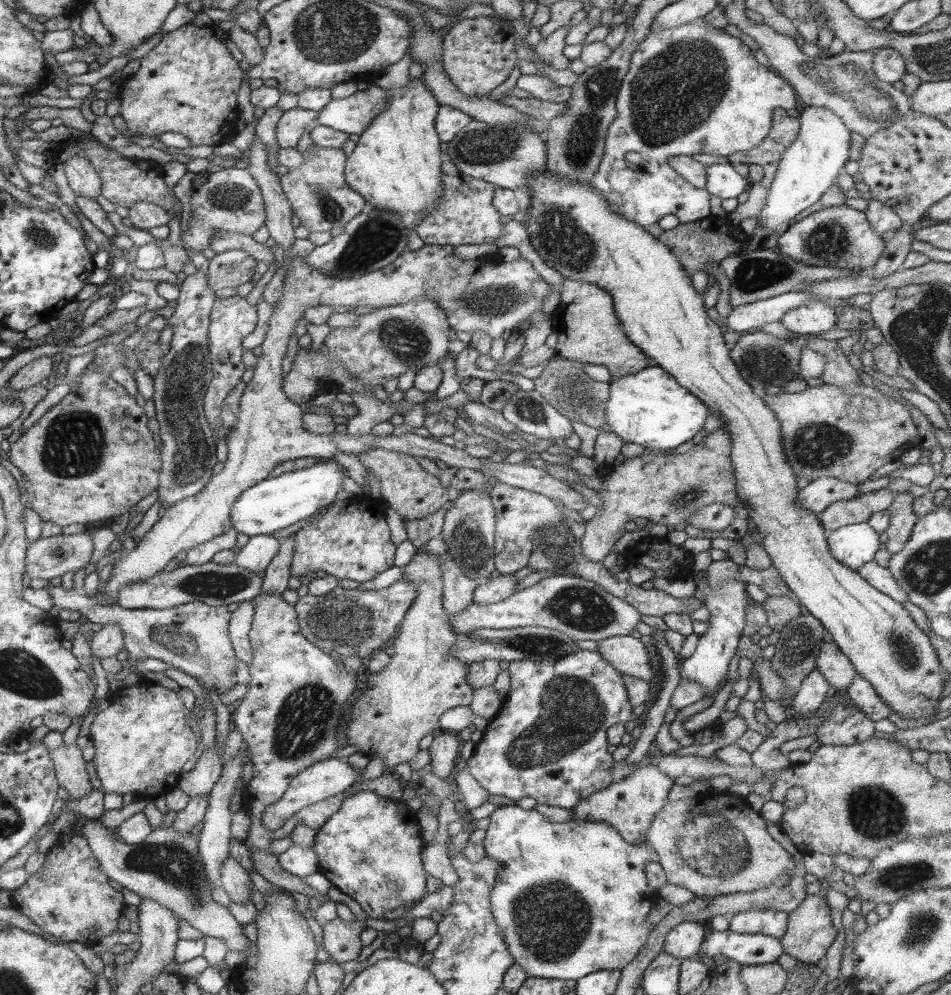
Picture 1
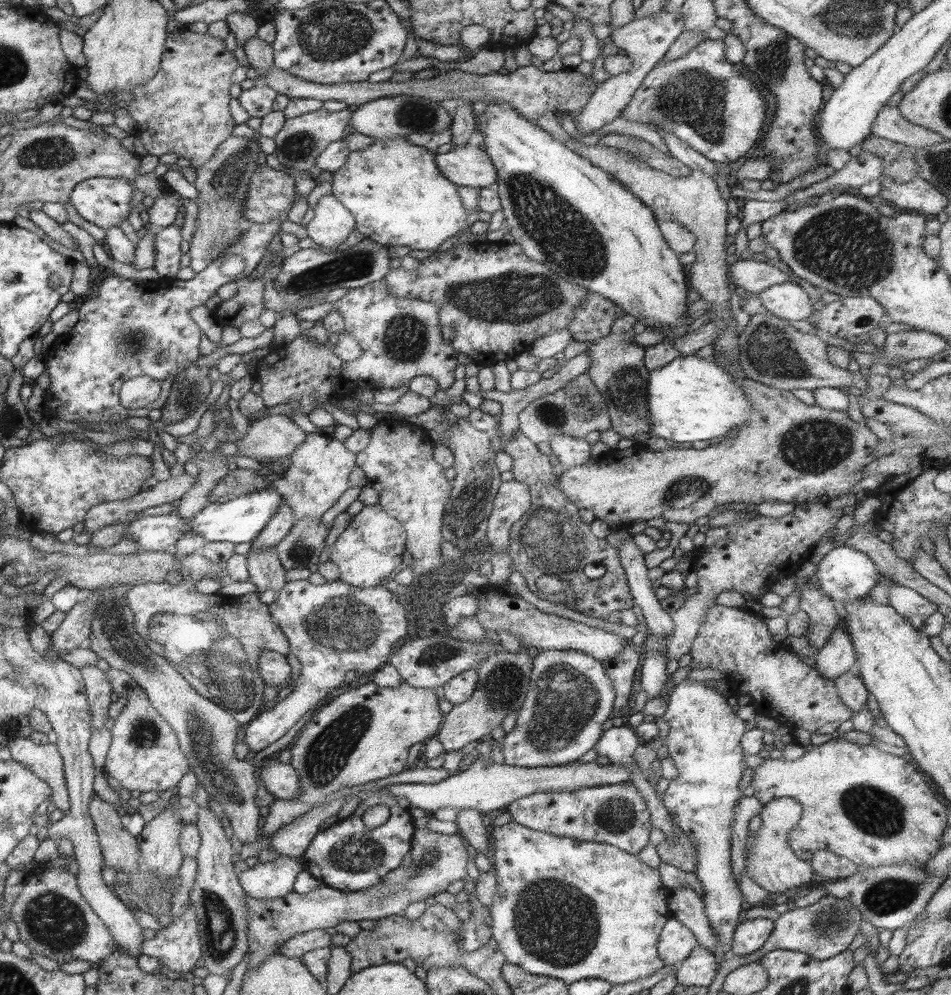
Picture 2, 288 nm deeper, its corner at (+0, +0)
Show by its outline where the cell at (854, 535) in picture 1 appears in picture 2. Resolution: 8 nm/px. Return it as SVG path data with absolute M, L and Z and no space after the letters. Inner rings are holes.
M837 546L833 550L829 550L817 566L815 578L821 586L821 590L831 598L831 600L857 600L857 598L867 598L869 592L877 586L877 582L881 580L879 568L877 564L863 554L861 550L855 550L851 546Z

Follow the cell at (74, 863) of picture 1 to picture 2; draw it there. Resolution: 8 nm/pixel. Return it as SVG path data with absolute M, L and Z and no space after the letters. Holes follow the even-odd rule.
M35 862L35 866L25 872L23 890L11 904L11 922L17 926L23 944L41 956L53 958L59 966L75 958L91 964L103 962L117 950L115 936L111 936L107 924L103 924L103 920L95 916L91 904L87 904L87 898L77 884L77 876L67 872L65 866L55 868L53 862Z

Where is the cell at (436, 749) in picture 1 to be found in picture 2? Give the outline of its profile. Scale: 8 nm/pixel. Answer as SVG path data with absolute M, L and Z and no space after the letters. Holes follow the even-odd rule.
M519 644L519 652L497 652L495 656L489 656L485 662L477 664L477 686L473 696L467 702L461 702L451 708L451 712L445 714L443 724L439 728L437 740L441 742L445 752L465 748L465 744L485 736L489 730L495 730L495 726L501 724L503 716L511 710L519 710L525 700L525 690L529 688L529 676L531 676L533 662L527 656L527 644Z

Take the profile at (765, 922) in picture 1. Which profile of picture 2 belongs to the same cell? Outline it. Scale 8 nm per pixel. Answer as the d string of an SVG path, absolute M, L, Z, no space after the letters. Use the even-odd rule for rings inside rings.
M753 918L737 924L731 936L733 954L751 954L757 952L771 936L773 922L767 918Z

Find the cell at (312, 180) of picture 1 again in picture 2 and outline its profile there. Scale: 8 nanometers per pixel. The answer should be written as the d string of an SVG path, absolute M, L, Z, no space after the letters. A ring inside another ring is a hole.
M333 194L321 196L313 212L315 216L305 226L305 230L307 236L319 246L319 250L333 248L335 244L343 242L353 230L353 224L357 224L355 216Z

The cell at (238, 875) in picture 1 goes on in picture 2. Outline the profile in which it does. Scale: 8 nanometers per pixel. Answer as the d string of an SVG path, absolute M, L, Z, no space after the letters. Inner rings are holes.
M427 828L415 830L413 838L413 862L409 866L401 866L399 870L391 870L385 874L373 888L357 890L357 892L339 892L335 888L327 888L319 884L309 894L289 892L285 898L275 900L255 900L243 894L245 908L245 936L249 942L249 966L259 966L267 956L279 952L279 944L287 942L287 938L295 938L297 934L309 930L327 930L335 928L341 922L361 922L361 920L385 920L391 916L403 916L405 908L411 902L425 902L435 894L447 890L453 882L465 882L467 878L467 848L463 846L463 838L459 834L437 834Z

